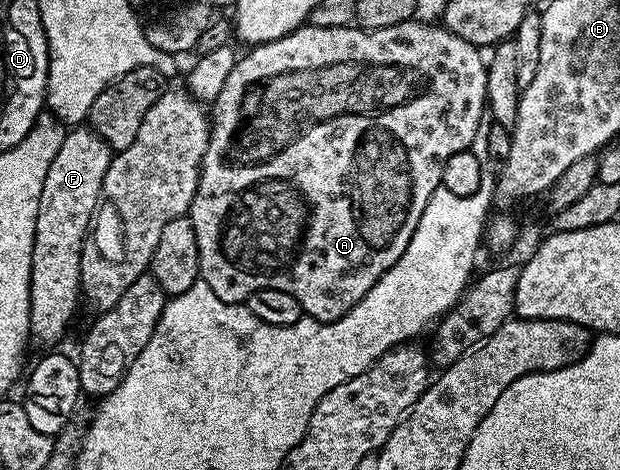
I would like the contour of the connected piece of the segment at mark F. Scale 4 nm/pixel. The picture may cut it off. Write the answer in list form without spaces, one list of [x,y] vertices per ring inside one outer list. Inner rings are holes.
[[[71,128],[64,133],[61,148],[57,148],[49,172],[45,172],[35,225],[29,288],[31,334],[43,342],[57,341],[66,332],[75,305],[80,305],[83,243],[88,241],[89,227],[101,202],[103,177],[112,157],[111,147],[94,130]]]

